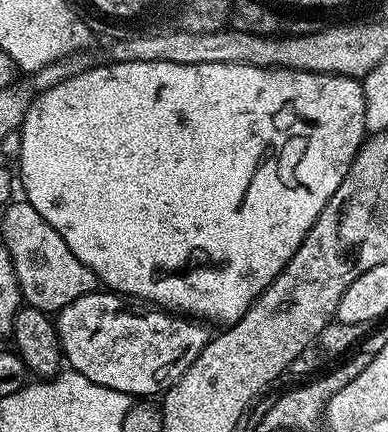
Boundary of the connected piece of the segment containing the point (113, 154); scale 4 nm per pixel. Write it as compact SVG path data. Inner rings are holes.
M133 60L132 62L108 61L106 65L92 65L80 74L74 74L72 78L59 82L53 88L34 95L31 106L27 109L25 120L17 131L21 136L21 154L17 161L17 167L19 167L19 170L17 169L17 178L21 183L22 193L23 190L27 193L24 194L25 200L33 208L37 208L37 212L41 212L41 216L47 223L53 228L57 228L57 232L65 240L65 244L69 244L69 252L73 252L73 256L77 256L77 260L81 260L81 264L85 264L85 268L92 270L96 279L108 291L128 298L142 300L147 304L154 304L156 307L168 312L178 312L195 320L206 320L208 323L223 322L222 324L235 322L241 316L245 316L245 312L259 299L261 292L265 292L265 288L269 288L269 284L273 284L275 277L283 271L285 264L289 264L289 260L295 255L297 248L301 248L309 228L313 228L317 216L321 216L321 208L325 208L329 196L333 196L333 192L337 192L341 180L349 172L349 168L355 159L355 153L363 145L367 134L367 129L365 128L365 96L363 95L362 81L358 78L350 78L341 74L314 74L308 70L257 68L256 66L246 66L245 64L169 64L168 62L158 62L157 60Z

